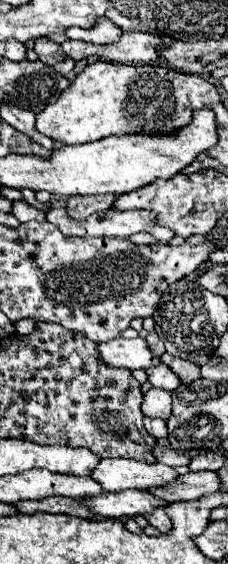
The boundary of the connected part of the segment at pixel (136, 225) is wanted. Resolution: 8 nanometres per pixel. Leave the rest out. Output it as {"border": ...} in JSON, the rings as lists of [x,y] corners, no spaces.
{"border":[[[54,208],[46,214],[46,220],[58,226],[68,236],[98,236],[98,238],[130,238],[136,232],[148,232],[154,228],[156,214],[150,210],[130,210],[120,212],[110,208],[110,212],[94,212],[84,220],[74,220],[64,208]]]}

